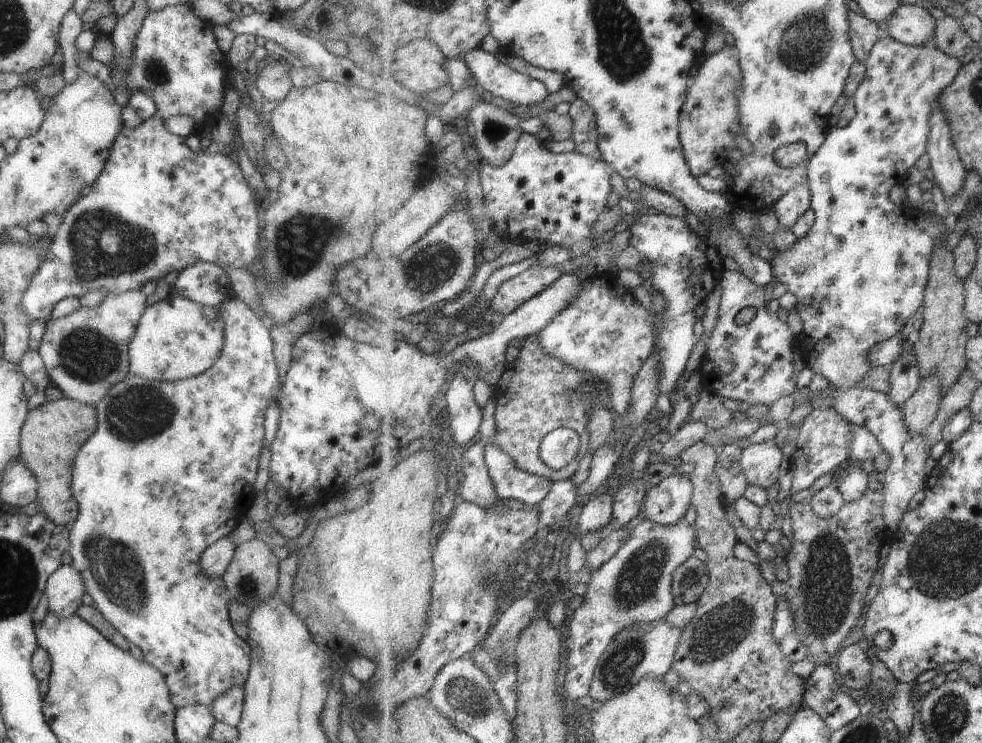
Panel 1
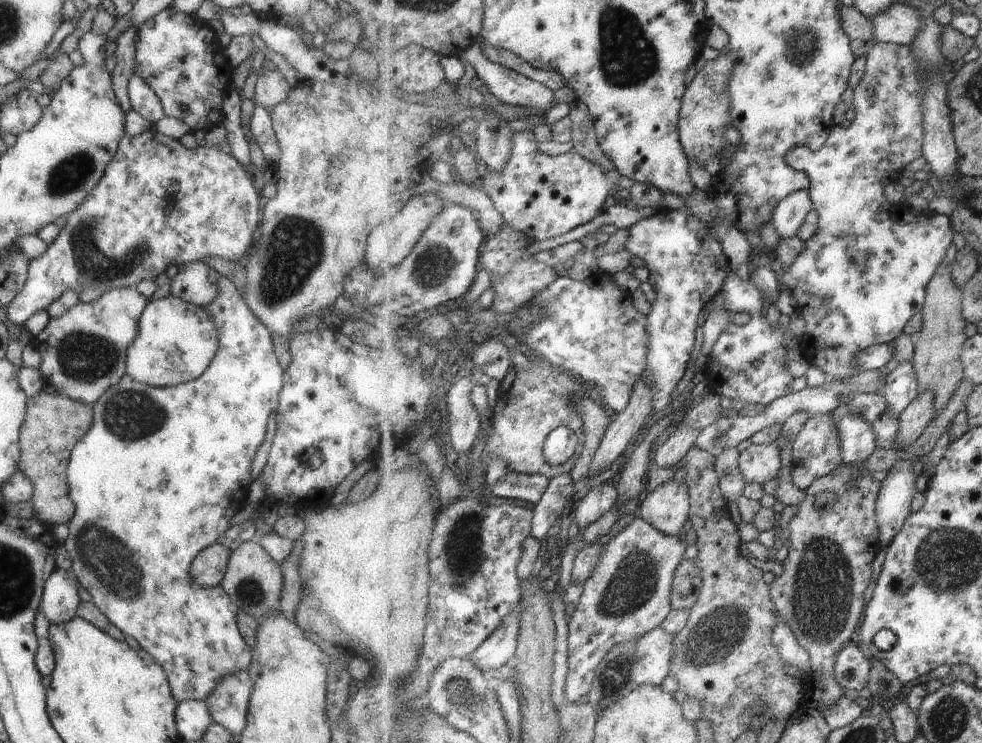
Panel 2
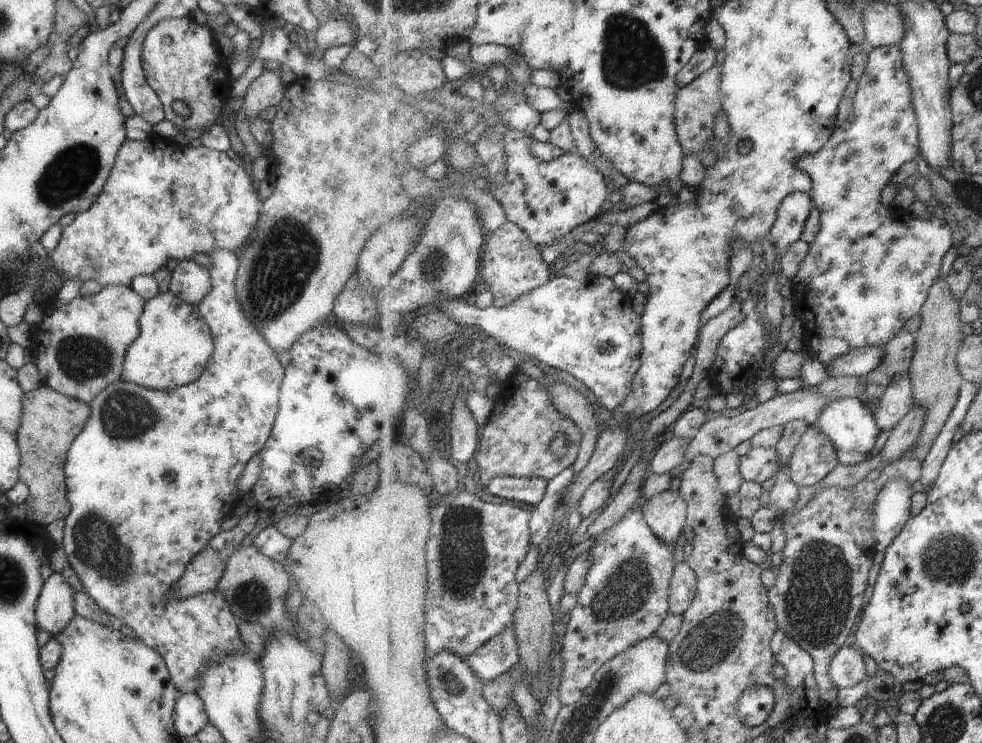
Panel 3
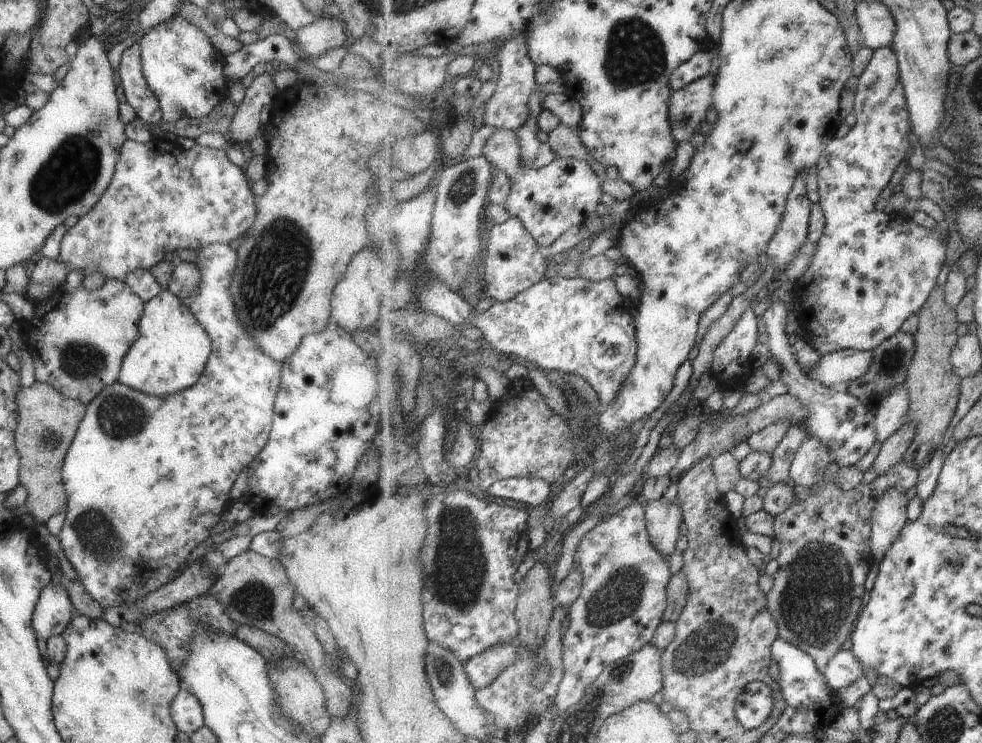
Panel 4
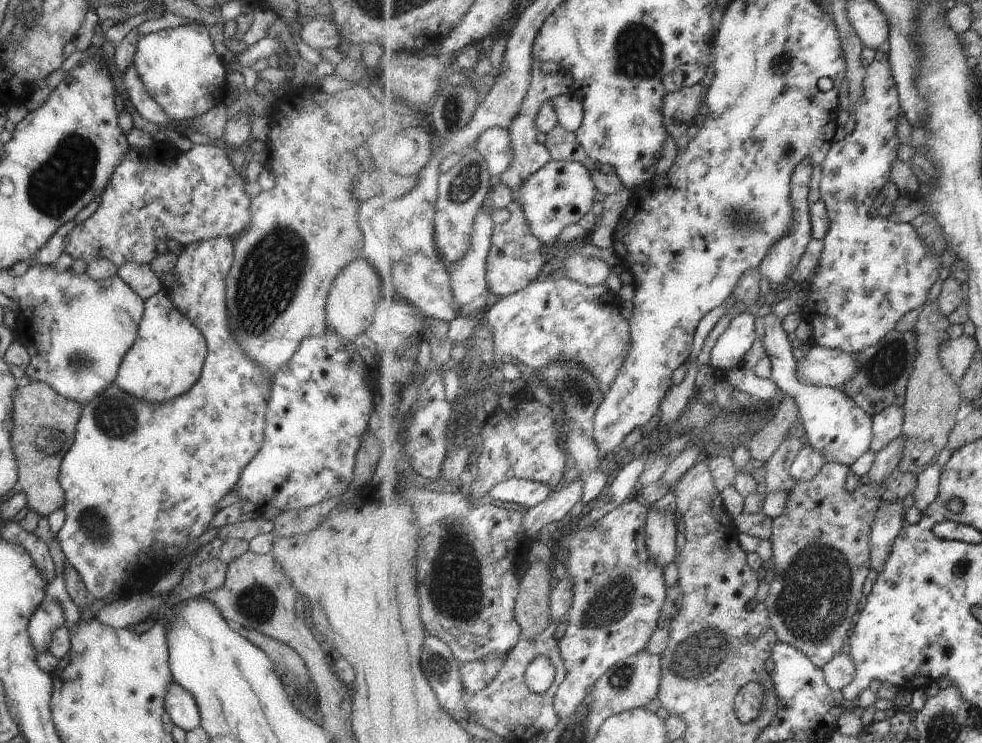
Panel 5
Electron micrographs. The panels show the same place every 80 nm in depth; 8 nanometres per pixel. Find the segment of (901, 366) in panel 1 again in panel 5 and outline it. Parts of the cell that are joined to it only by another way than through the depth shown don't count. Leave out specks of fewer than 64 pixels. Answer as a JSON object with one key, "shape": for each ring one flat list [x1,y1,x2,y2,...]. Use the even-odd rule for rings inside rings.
{"shape":[[901,405,884,408,874,417,873,442,871,451,876,454,883,450,892,440,903,434,904,411]]}

